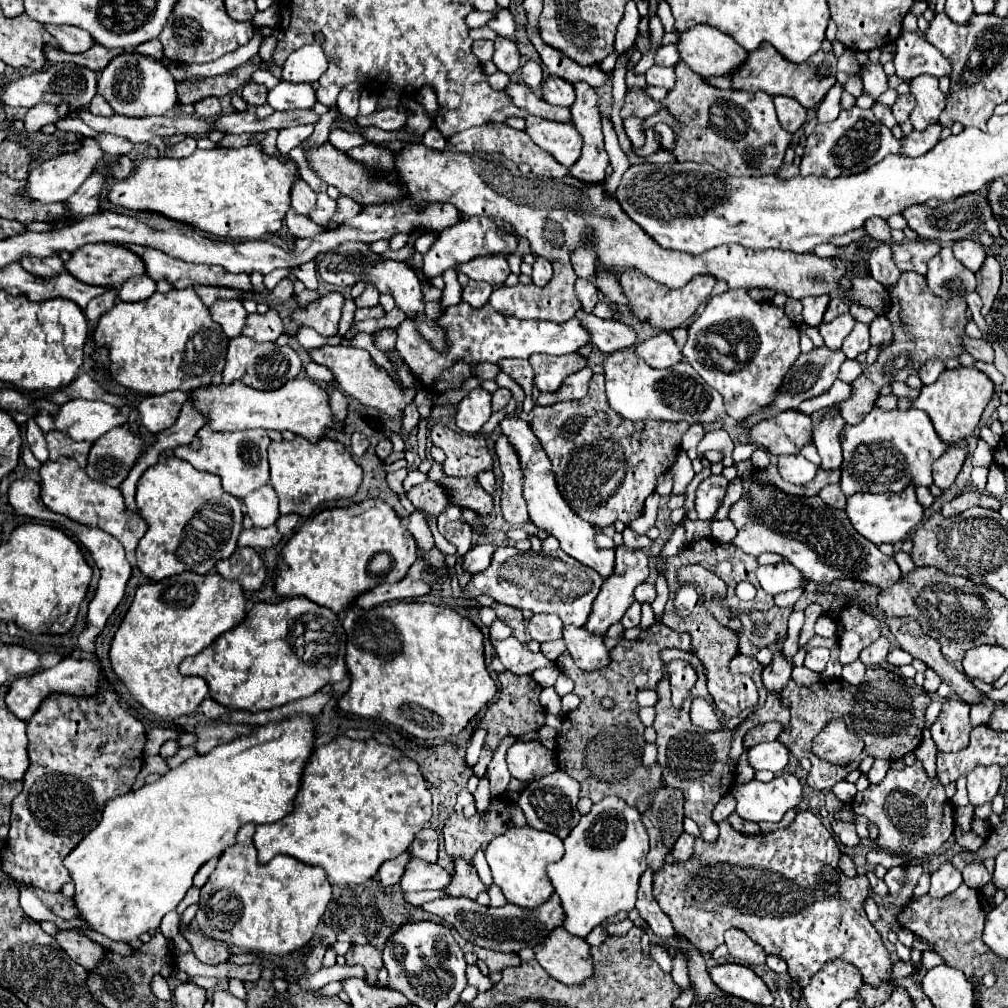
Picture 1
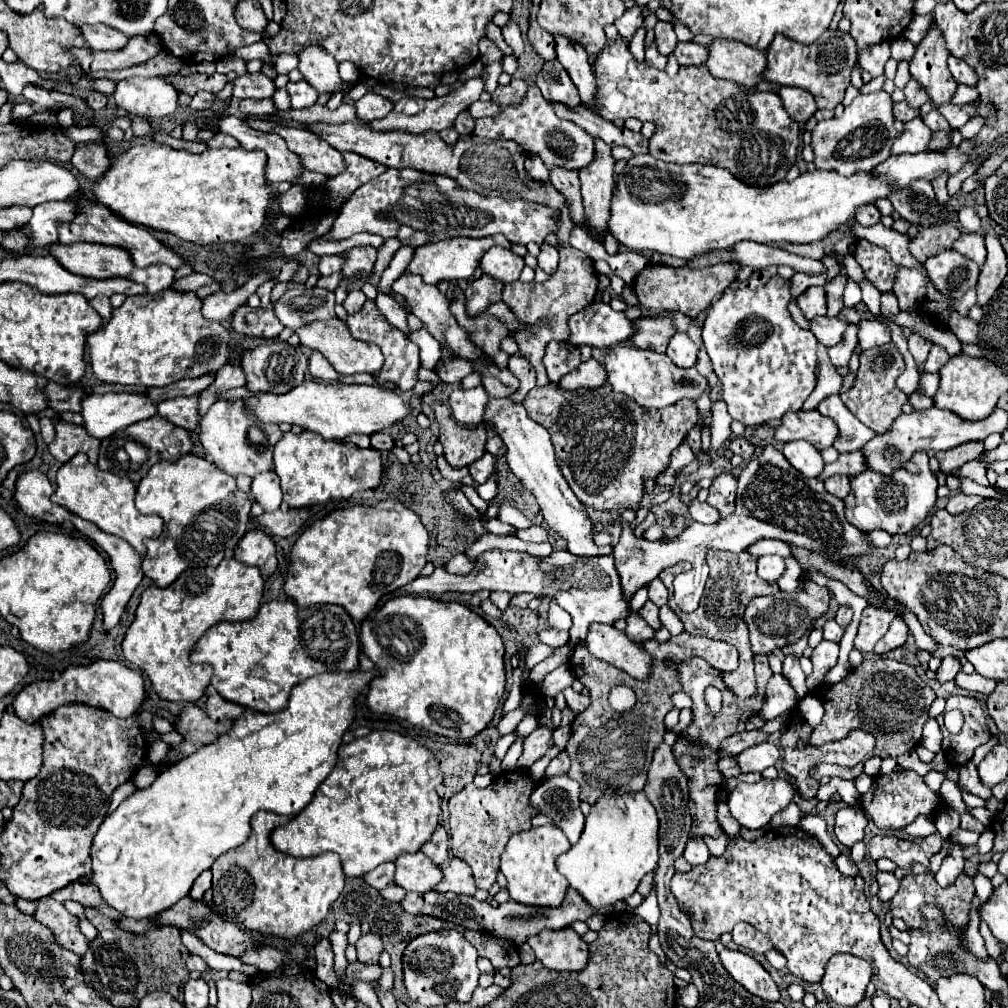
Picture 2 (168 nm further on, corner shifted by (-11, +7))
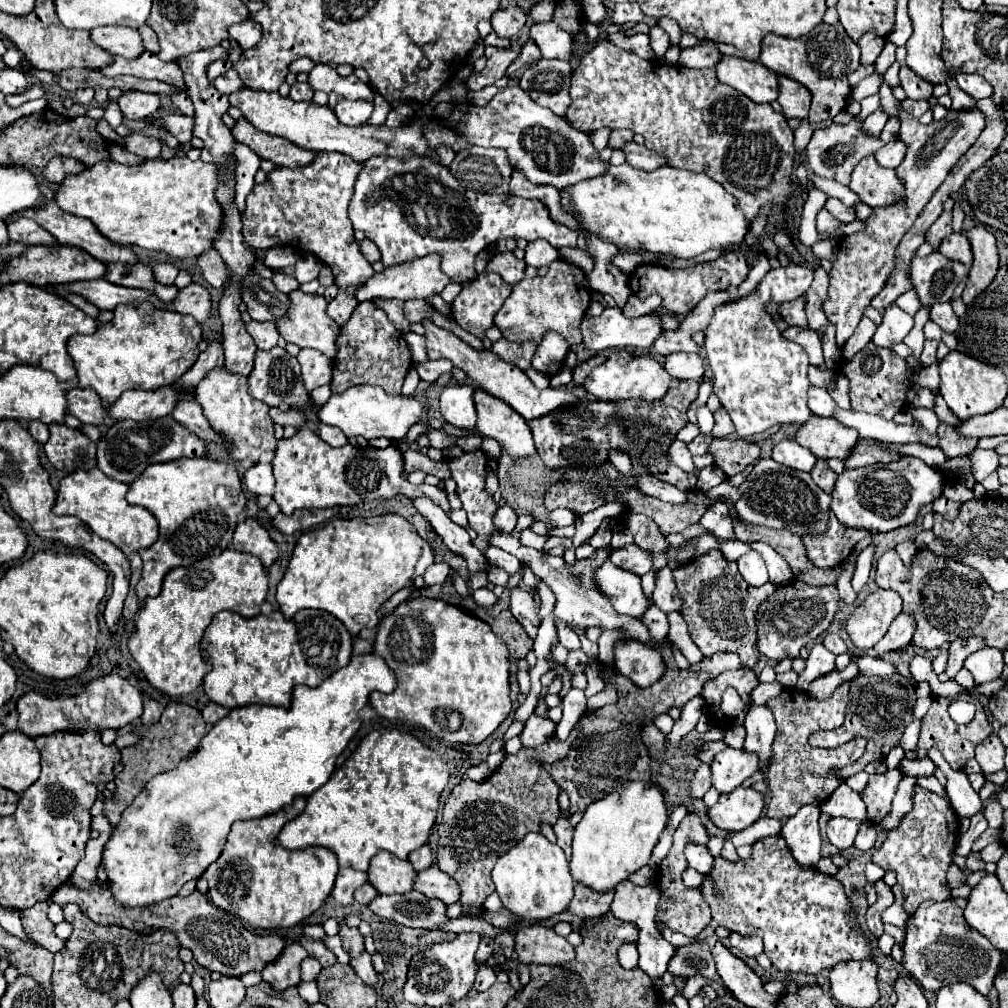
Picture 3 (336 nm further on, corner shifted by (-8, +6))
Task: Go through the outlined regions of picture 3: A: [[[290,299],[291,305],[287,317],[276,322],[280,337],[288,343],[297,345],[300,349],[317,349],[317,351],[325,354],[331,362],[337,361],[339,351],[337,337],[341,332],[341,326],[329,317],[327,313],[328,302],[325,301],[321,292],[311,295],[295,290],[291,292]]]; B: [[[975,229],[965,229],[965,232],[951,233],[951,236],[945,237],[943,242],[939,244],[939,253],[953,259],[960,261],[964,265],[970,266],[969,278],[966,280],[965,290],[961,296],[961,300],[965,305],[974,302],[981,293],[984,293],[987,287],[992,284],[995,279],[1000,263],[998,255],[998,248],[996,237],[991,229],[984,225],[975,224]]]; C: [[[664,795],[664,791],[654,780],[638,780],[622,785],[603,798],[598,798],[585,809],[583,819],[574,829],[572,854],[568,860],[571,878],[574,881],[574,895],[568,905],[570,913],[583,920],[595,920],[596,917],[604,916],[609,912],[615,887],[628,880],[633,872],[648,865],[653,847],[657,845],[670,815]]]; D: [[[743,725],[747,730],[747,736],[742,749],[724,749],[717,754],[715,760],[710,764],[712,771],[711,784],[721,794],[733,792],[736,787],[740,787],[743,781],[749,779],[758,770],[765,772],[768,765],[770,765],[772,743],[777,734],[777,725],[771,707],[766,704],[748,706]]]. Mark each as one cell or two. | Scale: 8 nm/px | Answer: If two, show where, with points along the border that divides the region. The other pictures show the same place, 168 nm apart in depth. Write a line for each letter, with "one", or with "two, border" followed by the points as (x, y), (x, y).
A: one
B: two, border (965, 232), (972, 250), (970, 266)
C: two, border (574, 884), (576, 882), (582, 883), (597, 892), (613, 892)
D: two, border (742, 748), (753, 752), (758, 757), (759, 769)

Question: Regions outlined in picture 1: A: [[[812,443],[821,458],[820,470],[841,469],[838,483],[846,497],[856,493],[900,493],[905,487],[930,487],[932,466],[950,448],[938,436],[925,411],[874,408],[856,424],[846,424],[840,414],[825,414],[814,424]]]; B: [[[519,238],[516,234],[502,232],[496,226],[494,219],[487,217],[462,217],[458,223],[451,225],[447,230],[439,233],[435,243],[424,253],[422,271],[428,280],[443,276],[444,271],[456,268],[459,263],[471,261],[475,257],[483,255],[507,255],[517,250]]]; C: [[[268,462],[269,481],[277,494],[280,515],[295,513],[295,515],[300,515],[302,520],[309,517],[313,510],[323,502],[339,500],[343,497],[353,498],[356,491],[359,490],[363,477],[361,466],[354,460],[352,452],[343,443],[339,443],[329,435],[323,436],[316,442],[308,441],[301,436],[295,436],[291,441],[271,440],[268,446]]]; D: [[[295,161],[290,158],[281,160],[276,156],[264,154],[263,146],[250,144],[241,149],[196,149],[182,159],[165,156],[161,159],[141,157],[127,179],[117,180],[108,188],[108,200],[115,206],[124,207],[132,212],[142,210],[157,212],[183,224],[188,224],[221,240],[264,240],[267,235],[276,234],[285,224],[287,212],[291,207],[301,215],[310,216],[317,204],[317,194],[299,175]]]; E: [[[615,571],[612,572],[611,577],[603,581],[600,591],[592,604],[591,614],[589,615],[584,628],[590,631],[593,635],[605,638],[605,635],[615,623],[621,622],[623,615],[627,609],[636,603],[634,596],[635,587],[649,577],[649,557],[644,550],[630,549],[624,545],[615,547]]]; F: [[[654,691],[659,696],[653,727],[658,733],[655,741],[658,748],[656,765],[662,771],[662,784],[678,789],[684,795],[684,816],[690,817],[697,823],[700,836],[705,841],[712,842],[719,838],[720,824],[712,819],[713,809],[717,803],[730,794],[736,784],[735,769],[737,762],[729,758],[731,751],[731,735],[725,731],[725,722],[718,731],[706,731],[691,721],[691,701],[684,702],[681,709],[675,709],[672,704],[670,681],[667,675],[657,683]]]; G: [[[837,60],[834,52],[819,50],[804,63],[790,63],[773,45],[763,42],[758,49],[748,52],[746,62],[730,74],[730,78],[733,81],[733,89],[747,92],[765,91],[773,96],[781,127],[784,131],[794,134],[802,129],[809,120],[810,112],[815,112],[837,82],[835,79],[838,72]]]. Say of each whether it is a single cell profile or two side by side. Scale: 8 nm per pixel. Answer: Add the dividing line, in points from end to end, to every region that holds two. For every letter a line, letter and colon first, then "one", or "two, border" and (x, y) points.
A: two, border (845, 423), (841, 430), (840, 468)
B: one
C: one
D: two, border (301, 180), (298, 179), (291, 186), (290, 204), (292, 206)
E: one
F: one
G: two, border (773, 97), (783, 95), (795, 98), (810, 111)

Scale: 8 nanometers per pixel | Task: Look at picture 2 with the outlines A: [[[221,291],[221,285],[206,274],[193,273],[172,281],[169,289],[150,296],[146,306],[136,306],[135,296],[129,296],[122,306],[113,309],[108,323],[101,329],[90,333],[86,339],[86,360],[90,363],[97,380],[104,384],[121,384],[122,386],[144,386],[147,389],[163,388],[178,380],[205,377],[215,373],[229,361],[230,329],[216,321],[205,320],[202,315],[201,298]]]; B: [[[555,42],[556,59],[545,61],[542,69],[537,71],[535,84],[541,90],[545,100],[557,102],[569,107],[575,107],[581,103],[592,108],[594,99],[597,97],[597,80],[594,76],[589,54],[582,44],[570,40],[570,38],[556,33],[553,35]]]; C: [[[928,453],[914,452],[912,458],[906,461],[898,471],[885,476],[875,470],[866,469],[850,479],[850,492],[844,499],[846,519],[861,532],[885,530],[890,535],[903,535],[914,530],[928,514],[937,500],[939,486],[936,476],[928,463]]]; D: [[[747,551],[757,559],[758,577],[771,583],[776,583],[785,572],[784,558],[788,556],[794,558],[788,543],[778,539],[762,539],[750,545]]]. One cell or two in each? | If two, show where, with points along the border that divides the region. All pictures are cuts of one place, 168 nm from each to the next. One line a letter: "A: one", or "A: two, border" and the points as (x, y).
A: two, border (169, 289), (176, 289), (182, 292), (191, 291), (200, 299)
B: two, border (556, 61), (562, 66), (577, 89), (578, 98), (581, 102)
C: one
D: two, border (756, 558), (759, 555), (776, 554), (783, 559)

